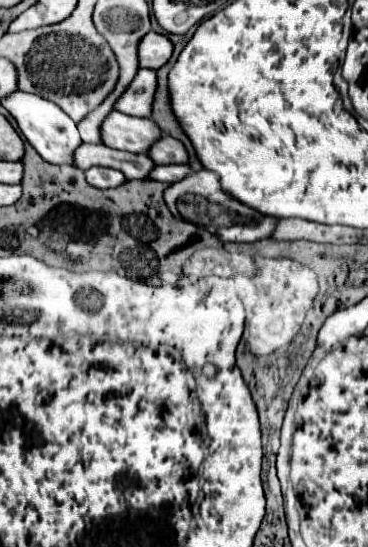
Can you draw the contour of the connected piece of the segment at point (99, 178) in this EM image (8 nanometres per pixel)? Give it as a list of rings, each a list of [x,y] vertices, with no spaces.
[[[91,167],[89,171],[85,171],[85,177],[87,177],[87,181],[93,187],[99,187],[99,189],[119,187],[119,185],[123,185],[127,181],[121,171],[117,171],[117,169],[103,169],[103,167]]]

